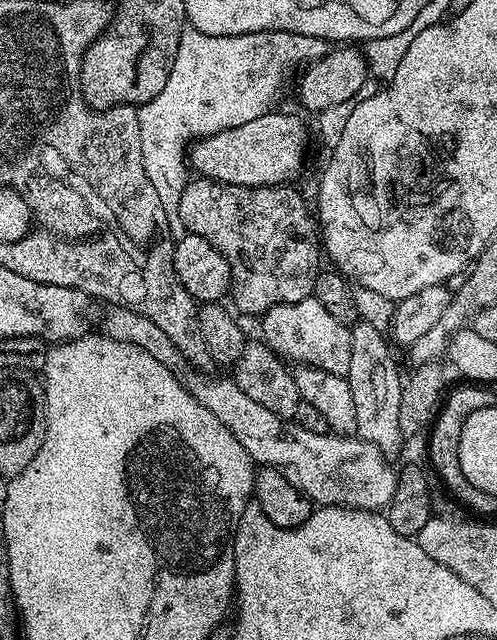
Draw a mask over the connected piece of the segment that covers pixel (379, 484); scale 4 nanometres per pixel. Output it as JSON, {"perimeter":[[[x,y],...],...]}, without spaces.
{"perimeter":[[[113,305],[108,310],[104,334],[110,335],[115,341],[139,345],[139,349],[151,353],[159,365],[167,365],[167,369],[171,369],[173,376],[199,401],[199,405],[211,409],[211,413],[215,413],[215,417],[219,417],[219,421],[231,429],[235,441],[247,449],[254,464],[283,473],[283,477],[287,477],[287,481],[291,481],[291,485],[295,485],[295,489],[310,504],[375,512],[388,508],[389,502],[395,497],[399,471],[396,466],[393,468],[389,464],[392,462],[382,451],[375,449],[375,445],[353,435],[311,433],[311,429],[303,429],[300,423],[281,418],[271,409],[251,401],[232,378],[212,379],[212,374],[195,371],[183,353],[175,349],[171,337],[167,337],[167,333],[163,333],[155,321],[126,307]]]}

